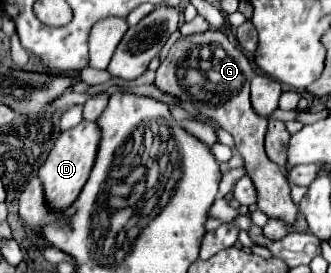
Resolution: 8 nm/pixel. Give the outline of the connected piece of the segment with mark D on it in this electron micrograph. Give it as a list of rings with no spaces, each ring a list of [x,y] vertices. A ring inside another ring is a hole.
[[[81,121],[77,127],[63,131],[59,139],[55,141],[53,149],[49,151],[45,163],[39,169],[39,179],[43,183],[45,197],[49,199],[49,207],[53,213],[63,213],[73,205],[73,201],[79,197],[79,191],[83,189],[85,181],[89,179],[91,167],[95,163],[97,147],[99,147],[99,127],[95,123]]]

